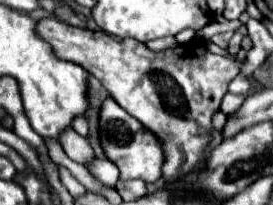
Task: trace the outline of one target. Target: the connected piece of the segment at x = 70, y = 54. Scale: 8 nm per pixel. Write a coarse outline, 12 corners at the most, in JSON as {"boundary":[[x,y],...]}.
{"boundary":[[55,16],[37,32],[157,136],[167,186],[207,166],[245,60],[153,52]]}

